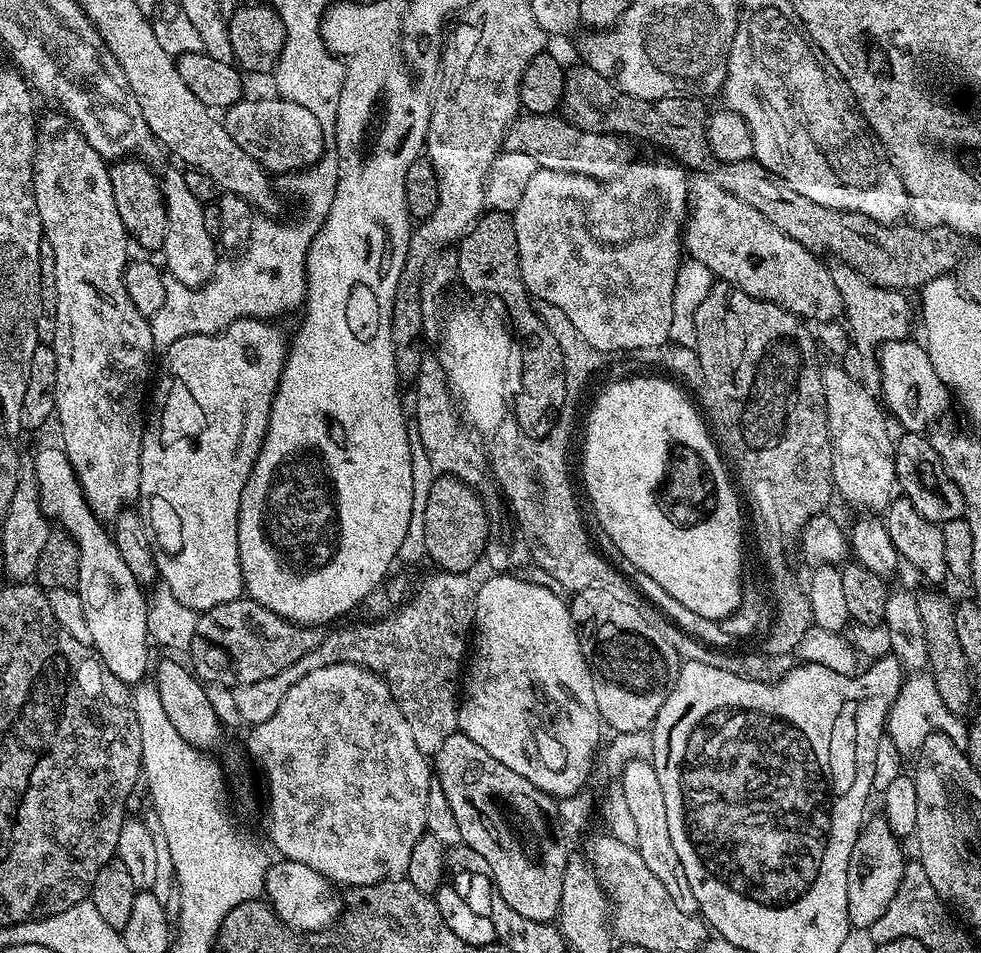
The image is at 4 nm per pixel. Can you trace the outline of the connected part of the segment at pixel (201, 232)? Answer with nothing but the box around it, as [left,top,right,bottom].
[162,171,218,288]

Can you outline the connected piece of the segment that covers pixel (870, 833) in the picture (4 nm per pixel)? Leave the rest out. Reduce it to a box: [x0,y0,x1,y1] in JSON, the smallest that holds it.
[848,814,906,929]

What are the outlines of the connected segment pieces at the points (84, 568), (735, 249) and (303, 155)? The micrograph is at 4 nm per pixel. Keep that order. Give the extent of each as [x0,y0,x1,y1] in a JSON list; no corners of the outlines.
[[30,447,150,686],[682,175,841,321],[223,98,326,174]]

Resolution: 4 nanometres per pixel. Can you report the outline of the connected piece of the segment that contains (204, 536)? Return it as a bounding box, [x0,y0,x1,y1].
[140,320,286,614]

